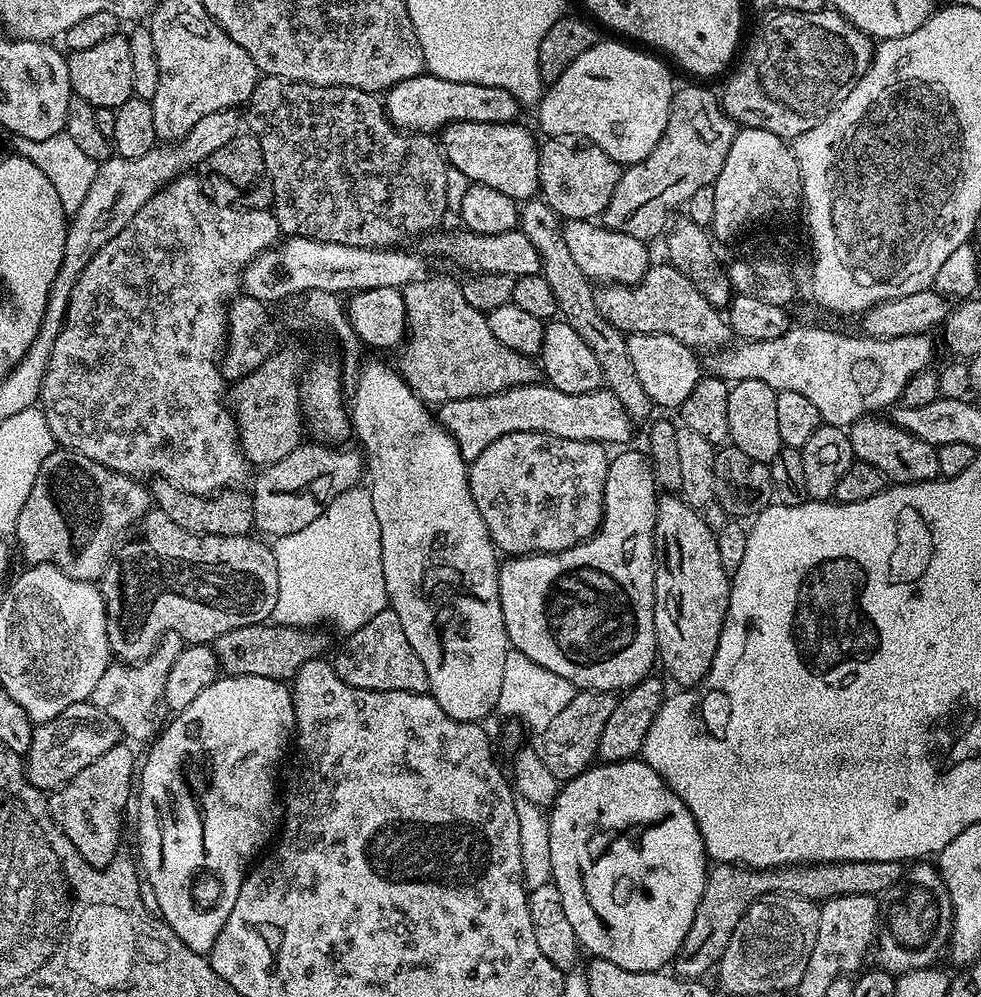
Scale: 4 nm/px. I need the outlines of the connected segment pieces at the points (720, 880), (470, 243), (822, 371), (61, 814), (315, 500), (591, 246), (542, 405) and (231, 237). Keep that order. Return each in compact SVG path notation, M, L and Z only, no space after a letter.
M901 861L894 862L834 862L833 864L788 864L785 868L746 868L739 864L716 864L709 871L694 922L686 930L686 938L676 955L674 968L685 981L700 980L720 963L730 938L755 900L763 896L801 896L823 902L835 896L866 894L879 897L905 879L906 868Z
M437 230L429 235L421 236L418 240L419 251L425 257L445 256L453 260L462 268L466 268L470 274L489 272L490 274L502 274L503 276L539 276L542 272L540 255L538 250L526 238L526 234L519 230L499 232L498 234L478 234L467 230L460 232L444 232Z
M789 328L782 338L770 338L770 342L740 342L737 348L725 347L706 360L706 368L713 376L729 382L738 380L757 380L766 382L766 386L777 392L798 390L818 409L821 421L845 430L857 420L863 420L869 414L880 414L891 409L903 397L904 388L919 372L929 371L932 365L931 335L903 336L902 338L874 338L857 334L847 336L844 332L831 332L828 328Z
M127 743L115 744L98 762L90 762L66 786L56 789L47 797L52 821L59 826L62 834L74 842L78 854L90 866L107 868L121 851L120 831L124 828L124 811L128 799L134 796L134 777L138 772L138 756L127 748Z
M301 443L289 456L282 458L282 462L267 465L256 485L250 488L257 533L265 532L260 534L271 538L294 534L302 530L302 526L310 526L310 522L314 522L314 518L318 518L334 498L361 483L366 467L359 451L351 452L348 446L308 443Z
M570 220L563 225L566 246L570 246L570 254L574 254L574 262L578 262L578 270L592 282L609 284L636 284L650 267L648 260L649 245L638 238L630 238L630 234L622 234L604 227L603 223L592 220Z
M547 382L523 384L489 396L448 400L439 405L438 421L441 427L447 429L468 462L478 458L490 442L498 442L498 438L515 432L537 432L578 442L624 446L634 428L634 422L626 414L620 399L607 388L602 386L598 391L586 394L562 394L562 390Z
M185 174L170 181L121 232L114 234L98 254L82 270L78 282L68 299L68 309L64 315L64 325L54 342L46 374L42 378L42 390L38 401L48 420L50 434L54 434L57 445L69 452L90 458L110 470L133 478L159 478L186 490L190 494L211 496L217 492L235 489L248 476L250 465L240 449L240 433L236 431L236 418L226 403L226 381L220 372L222 353L228 335L228 310L242 288L242 273L252 259L273 247L281 239L282 233L275 215L264 208L219 208L200 189L195 175Z

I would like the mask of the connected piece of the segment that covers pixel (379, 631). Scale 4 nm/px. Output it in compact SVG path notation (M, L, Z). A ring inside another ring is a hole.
M391 606L374 614L366 626L351 633L345 640L348 641L341 646L334 659L336 673L342 682L375 692L429 691L426 666L422 666L422 658L414 654L414 646L410 646L410 638L406 638L406 630L402 630L402 622Z

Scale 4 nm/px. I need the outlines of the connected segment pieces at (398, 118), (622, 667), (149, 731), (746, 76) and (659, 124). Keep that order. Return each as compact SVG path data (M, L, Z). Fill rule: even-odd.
M421 74L414 78L406 78L406 82L398 82L393 88L387 89L382 100L384 113L388 121L401 130L421 134L439 133L447 124L454 122L490 122L491 124L510 124L522 112L520 105L513 96L498 86L482 86L474 82L450 82L446 78L438 78L431 74Z
M620 450L620 452L611 457L608 462L608 473L606 474L606 490L604 491L604 518L600 524L600 529L597 530L593 536L588 540L583 540L582 543L574 545L572 548L567 548L561 552L537 552L531 556L513 556L505 559L503 563L499 565L498 578L498 590L500 591L500 606L502 608L502 618L504 619L504 626L506 628L506 634L508 635L509 645L513 649L521 651L522 654L526 654L527 658L538 666L545 667L546 670L553 671L554 674L558 674L561 678L566 678L566 681L574 684L577 689L591 690L593 692L611 692L613 694L623 693L629 688L633 688L639 680L643 680L645 676L649 675L653 671L652 663L655 665L658 660L658 653L656 651L656 631L654 630L654 578L656 577L656 535L654 534L654 526L656 525L656 501L658 499L658 487L656 485L655 474L652 471L652 462L643 451L640 452L624 452L628 450Z
M168 632L156 641L154 651L140 664L109 663L102 678L98 678L98 686L94 686L90 702L95 708L102 710L106 718L115 722L129 741L155 741L163 732L166 717L170 712L168 705L164 702L166 674L170 674L170 666L174 666L178 654L182 654L184 647L186 642L180 635L176 632Z
M776 10L772 17L752 36L752 41L743 49L738 63L735 65L736 73L728 80L728 85L722 92L724 112L735 120L737 125L746 128L761 128L770 130L774 134L784 137L785 140L795 141L797 136L806 134L866 74L872 65L874 41L862 30L858 30L841 12L821 10L819 12L785 12Z
M604 38L597 39L596 44L590 46L590 50L586 50L586 54L578 54L578 58L574 58L574 62L570 62L570 66L566 66L566 71L562 74L562 78L558 78L552 84L547 85L546 91L541 95L538 105L538 111L540 111L540 128L545 132L543 134L545 137L572 138L568 136L585 136L585 138L588 139L585 141L587 141L591 147L602 149L613 162L621 166L642 162L648 157L650 150L654 150L654 146L658 146L658 138L662 138L662 134L666 130L666 122L670 114L670 106L672 105L672 94L674 91L672 72L663 64L665 61L661 59L659 55L653 54L648 50L641 50L631 43L628 44L619 44L616 40L604 40Z

